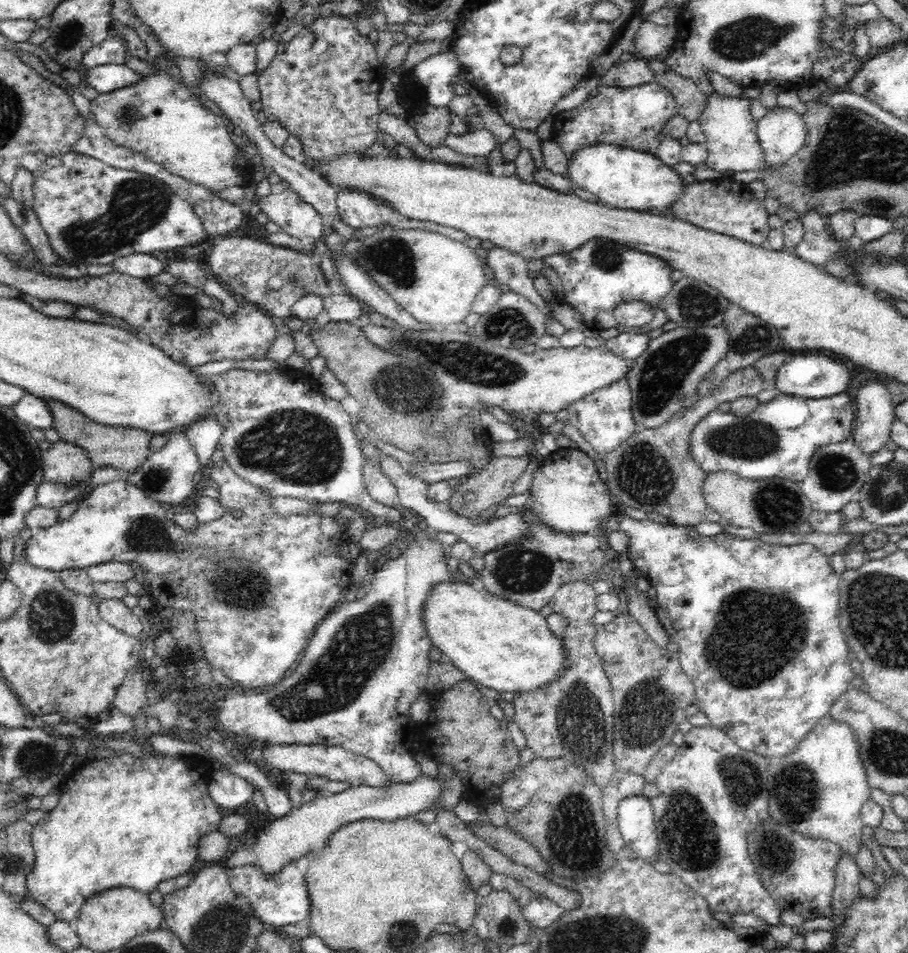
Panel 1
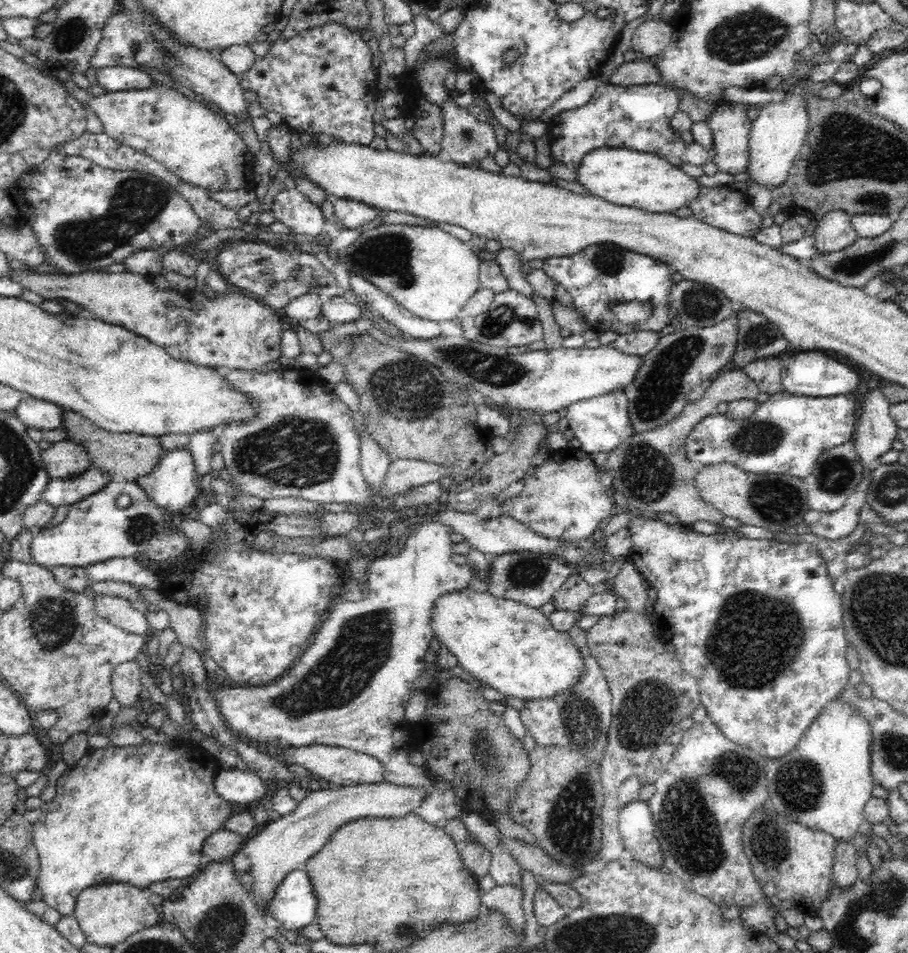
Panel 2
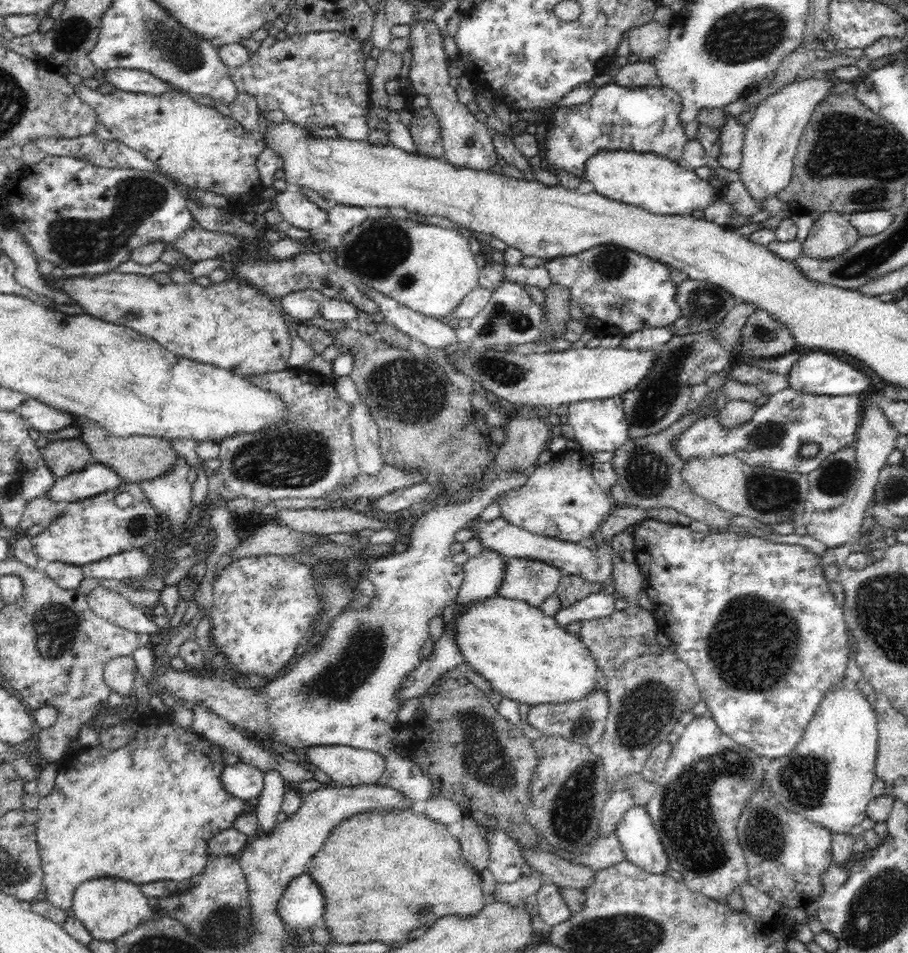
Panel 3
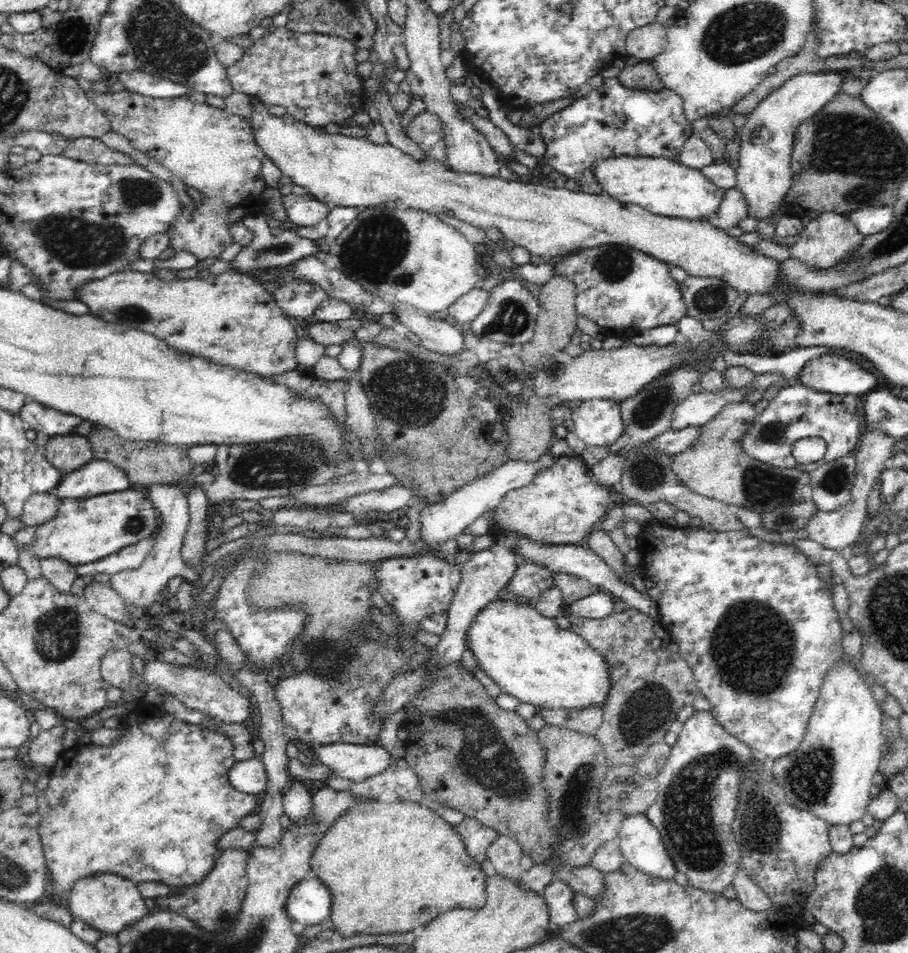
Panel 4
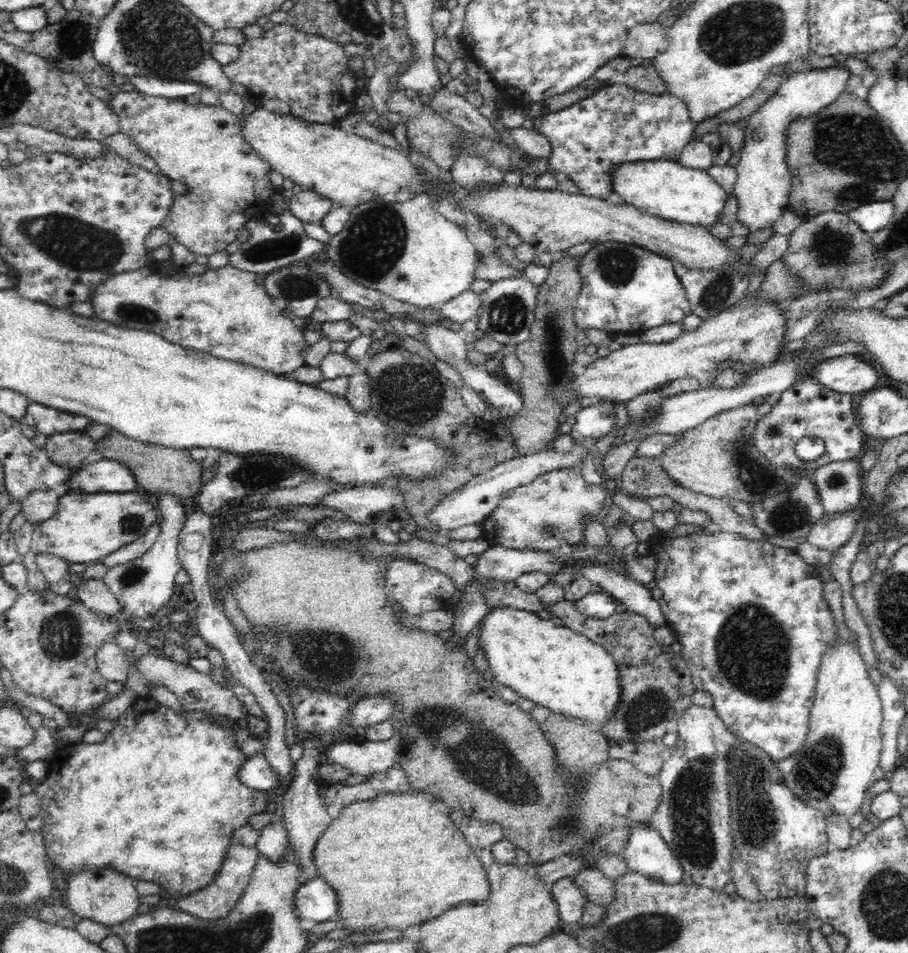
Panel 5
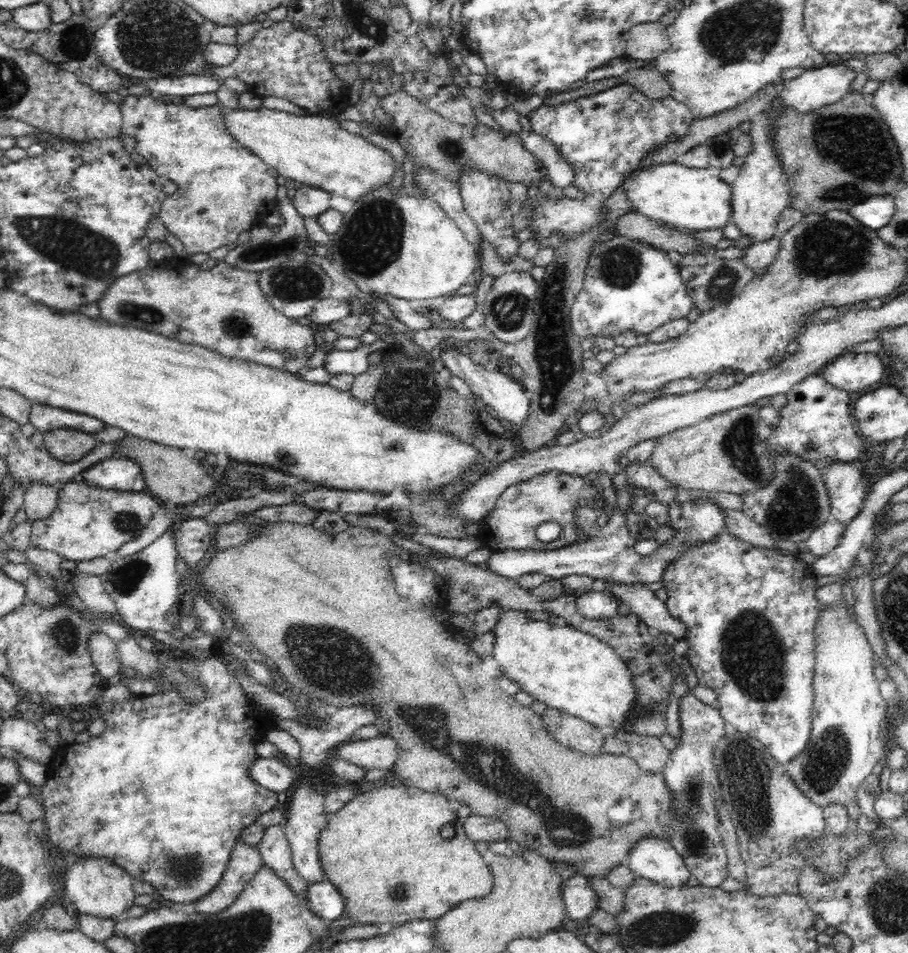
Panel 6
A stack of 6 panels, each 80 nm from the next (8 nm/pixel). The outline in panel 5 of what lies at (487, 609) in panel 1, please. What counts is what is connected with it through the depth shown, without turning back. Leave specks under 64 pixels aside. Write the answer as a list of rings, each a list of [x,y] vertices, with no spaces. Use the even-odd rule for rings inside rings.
[[[494,607],[481,620],[478,644],[486,655],[488,674],[499,684],[515,690],[519,696],[532,700],[538,706],[546,706],[551,712],[562,713],[573,719],[598,722],[600,726],[617,712],[617,704],[621,701],[619,664],[614,662],[613,654],[604,647],[566,625],[556,626],[550,619],[544,619],[535,612]]]

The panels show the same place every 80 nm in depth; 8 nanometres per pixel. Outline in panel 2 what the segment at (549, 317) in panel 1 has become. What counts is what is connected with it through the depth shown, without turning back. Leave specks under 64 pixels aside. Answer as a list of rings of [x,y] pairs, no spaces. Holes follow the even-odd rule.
[[[501,248],[495,253],[495,260],[500,267],[502,276],[506,278],[509,288],[517,290],[528,298],[534,298],[534,289],[524,277],[524,261],[511,248]]]

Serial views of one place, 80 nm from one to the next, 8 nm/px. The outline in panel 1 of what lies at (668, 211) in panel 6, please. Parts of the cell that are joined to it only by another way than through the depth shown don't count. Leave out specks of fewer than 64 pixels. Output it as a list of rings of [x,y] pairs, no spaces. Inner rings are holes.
[[[598,144],[577,150],[573,160],[568,161],[568,178],[573,186],[588,190],[590,194],[597,196],[602,203],[624,210],[643,211],[645,208],[664,210],[679,201],[688,188],[687,185],[684,185],[682,176],[678,175],[672,166],[666,166],[666,163],[658,160],[653,154],[616,145]]]

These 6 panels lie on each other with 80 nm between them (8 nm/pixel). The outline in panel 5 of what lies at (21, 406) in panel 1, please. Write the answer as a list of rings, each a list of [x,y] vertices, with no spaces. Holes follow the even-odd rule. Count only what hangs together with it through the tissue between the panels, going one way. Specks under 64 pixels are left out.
[[[36,402],[28,404],[28,410],[21,420],[22,425],[34,427],[37,432],[47,437],[63,431],[82,433],[91,422],[88,418],[55,410]]]

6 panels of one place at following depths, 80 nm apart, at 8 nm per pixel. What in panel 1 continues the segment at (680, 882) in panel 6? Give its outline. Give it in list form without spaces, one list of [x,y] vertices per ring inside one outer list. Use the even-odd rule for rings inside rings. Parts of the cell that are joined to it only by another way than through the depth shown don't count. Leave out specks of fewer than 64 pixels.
[[[644,795],[623,797],[618,803],[617,813],[619,831],[636,859],[656,860],[659,849],[650,799]]]

